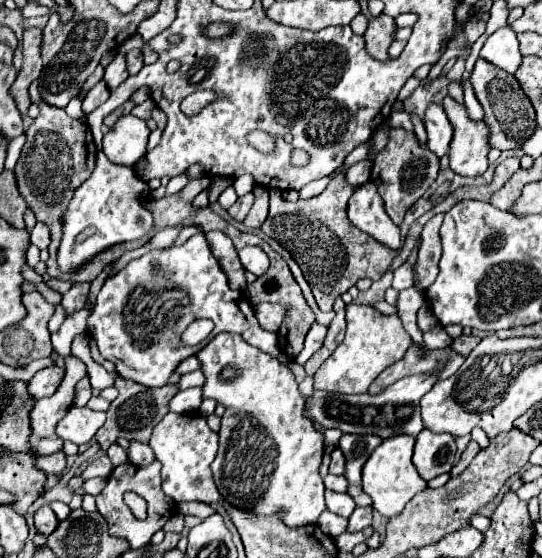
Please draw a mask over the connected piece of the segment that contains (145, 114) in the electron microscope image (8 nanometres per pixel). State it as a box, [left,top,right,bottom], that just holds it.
[133,99,155,121]

